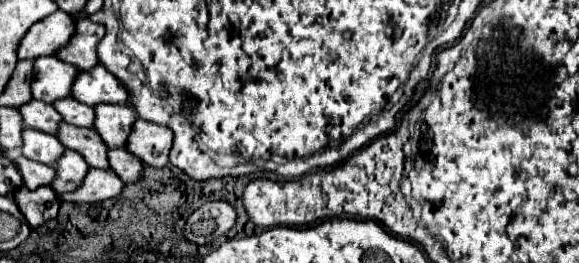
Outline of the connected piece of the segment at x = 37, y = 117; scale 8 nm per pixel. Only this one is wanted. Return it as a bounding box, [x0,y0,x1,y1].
[19,101,61,133]

